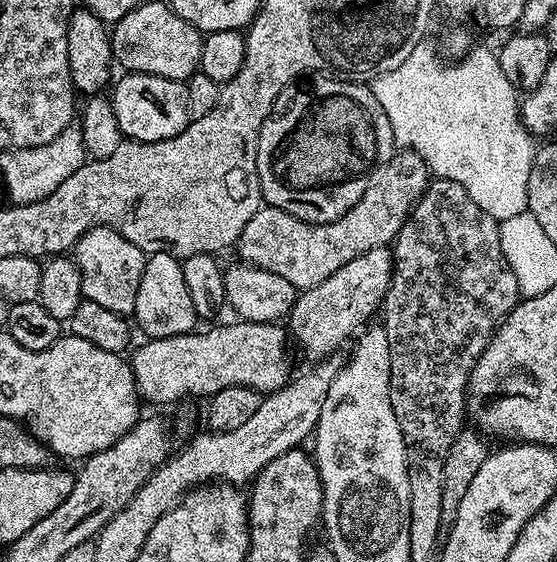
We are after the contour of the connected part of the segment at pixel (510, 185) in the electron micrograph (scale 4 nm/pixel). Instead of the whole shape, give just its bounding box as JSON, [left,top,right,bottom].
[370,42,538,222]

